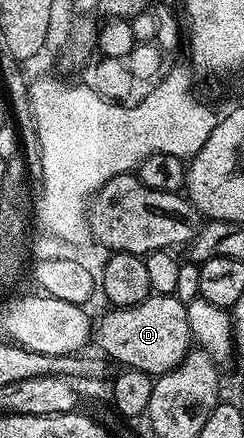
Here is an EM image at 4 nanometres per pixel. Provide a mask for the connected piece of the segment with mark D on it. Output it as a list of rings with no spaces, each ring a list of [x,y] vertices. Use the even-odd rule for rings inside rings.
[[[152,294],[132,308],[112,307],[93,328],[93,344],[104,357],[116,360],[123,368],[136,368],[153,378],[171,372],[193,347],[187,305],[175,296]]]

